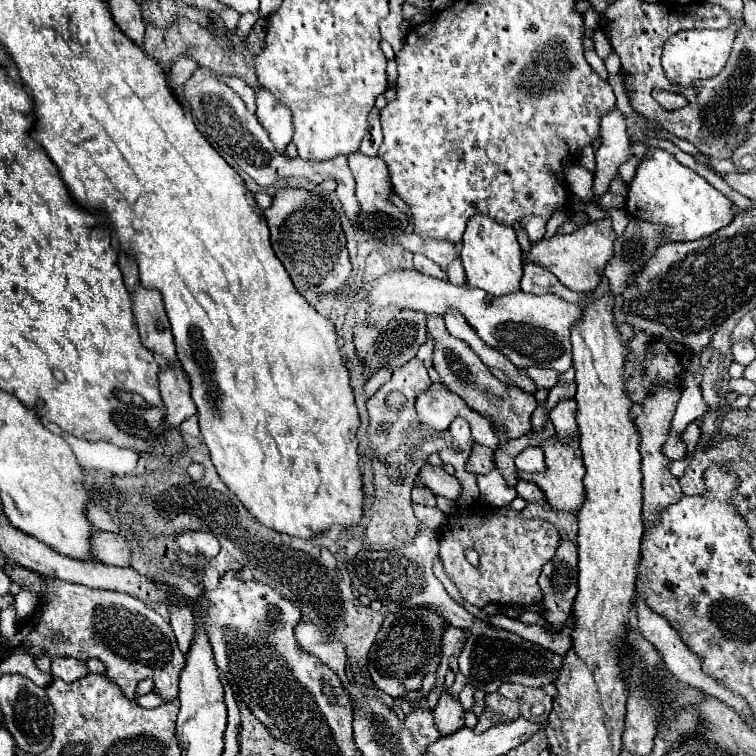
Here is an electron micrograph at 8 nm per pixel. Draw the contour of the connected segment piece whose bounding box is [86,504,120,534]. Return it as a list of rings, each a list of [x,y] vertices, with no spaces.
[[[86,504],[86,516],[92,522],[92,526],[96,526],[98,530],[104,532],[120,532],[120,524],[102,508],[98,508],[96,504]]]

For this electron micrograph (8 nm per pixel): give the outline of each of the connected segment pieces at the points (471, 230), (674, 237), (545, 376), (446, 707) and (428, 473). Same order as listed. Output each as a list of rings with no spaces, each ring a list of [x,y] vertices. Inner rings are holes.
[[[474,216],[464,232],[462,240],[462,252],[460,252],[468,286],[470,288],[482,288],[488,292],[488,296],[502,296],[508,292],[520,292],[520,280],[522,280],[522,250],[516,240],[516,232],[510,226],[502,226],[488,216]]]
[[[650,148],[640,162],[634,180],[630,182],[630,202],[626,210],[652,224],[664,224],[668,228],[668,242],[690,242],[706,238],[734,220],[734,204],[718,192],[708,180],[694,170],[682,166],[672,154],[660,148]]]
[[[528,368],[526,374],[536,382],[538,388],[552,388],[556,386],[556,382],[560,380],[560,372],[552,372],[552,370],[542,370],[542,368]]]
[[[442,694],[440,702],[436,704],[434,712],[434,724],[440,732],[440,736],[450,736],[452,732],[460,730],[464,726],[464,710],[458,700],[454,700],[450,694]]]
[[[426,464],[422,470],[422,482],[424,486],[430,486],[436,494],[444,496],[444,498],[450,498],[450,500],[458,500],[460,496],[460,482],[456,480],[456,476],[450,476],[448,472],[444,472],[442,466],[432,466],[432,464]]]

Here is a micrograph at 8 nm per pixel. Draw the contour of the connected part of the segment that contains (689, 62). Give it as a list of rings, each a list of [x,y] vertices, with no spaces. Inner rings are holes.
[[[734,22],[724,30],[682,30],[674,36],[670,36],[666,40],[664,54],[662,54],[662,66],[664,66],[666,76],[674,84],[680,84],[680,86],[690,86],[694,80],[716,76],[724,68],[724,64],[728,62],[732,42],[736,38],[738,28],[740,28],[740,22]]]

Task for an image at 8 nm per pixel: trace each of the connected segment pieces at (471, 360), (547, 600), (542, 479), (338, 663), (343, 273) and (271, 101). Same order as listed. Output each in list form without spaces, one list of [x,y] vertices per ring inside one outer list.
[[[442,316],[428,318],[428,334],[436,340],[434,346],[434,370],[438,372],[440,380],[458,394],[474,412],[482,414],[484,418],[492,420],[494,430],[504,430],[506,438],[520,438],[522,434],[532,430],[532,412],[536,410],[538,402],[532,394],[520,392],[516,386],[506,386],[498,378],[492,376],[488,366],[474,354],[474,350],[464,342],[454,338],[444,324]]]
[[[562,540],[556,556],[544,564],[540,588],[544,594],[540,604],[546,608],[542,616],[550,622],[546,628],[558,632],[562,630],[578,592],[578,550],[572,540]]]
[[[550,438],[550,440],[544,440],[542,442],[542,450],[546,454],[546,466],[548,470],[542,472],[542,474],[524,474],[524,481],[536,482],[548,502],[556,508],[556,510],[562,510],[562,512],[578,512],[578,508],[582,506],[584,502],[584,484],[582,484],[582,478],[584,478],[584,466],[580,464],[580,448],[578,444],[560,444],[560,440],[556,438]]]
[[[300,622],[296,626],[296,642],[300,644],[300,648],[304,648],[304,652],[320,658],[328,668],[332,668],[340,676],[344,684],[348,684],[348,676],[344,670],[346,654],[344,654],[344,644],[340,644],[340,640],[320,632],[310,622],[304,624]]]
[[[284,188],[272,196],[272,206],[264,210],[270,228],[270,242],[290,274],[298,292],[316,304],[330,290],[338,290],[350,276],[350,258],[346,236],[338,212],[326,198],[314,196],[304,188]]]
[[[264,88],[256,96],[256,106],[258,106],[256,116],[260,124],[264,126],[264,130],[268,132],[268,138],[272,140],[274,148],[280,154],[284,154],[284,148],[288,146],[294,134],[292,114],[284,106],[280,106],[278,100]]]

